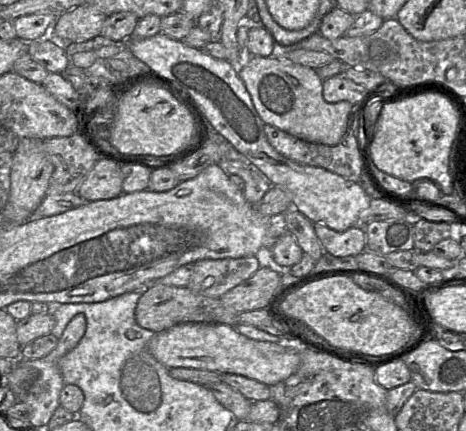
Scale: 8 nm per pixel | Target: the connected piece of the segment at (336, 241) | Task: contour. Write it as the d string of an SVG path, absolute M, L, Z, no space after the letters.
M314 223L314 230L324 252L336 257L356 256L366 249L364 227L335 231L322 223Z

